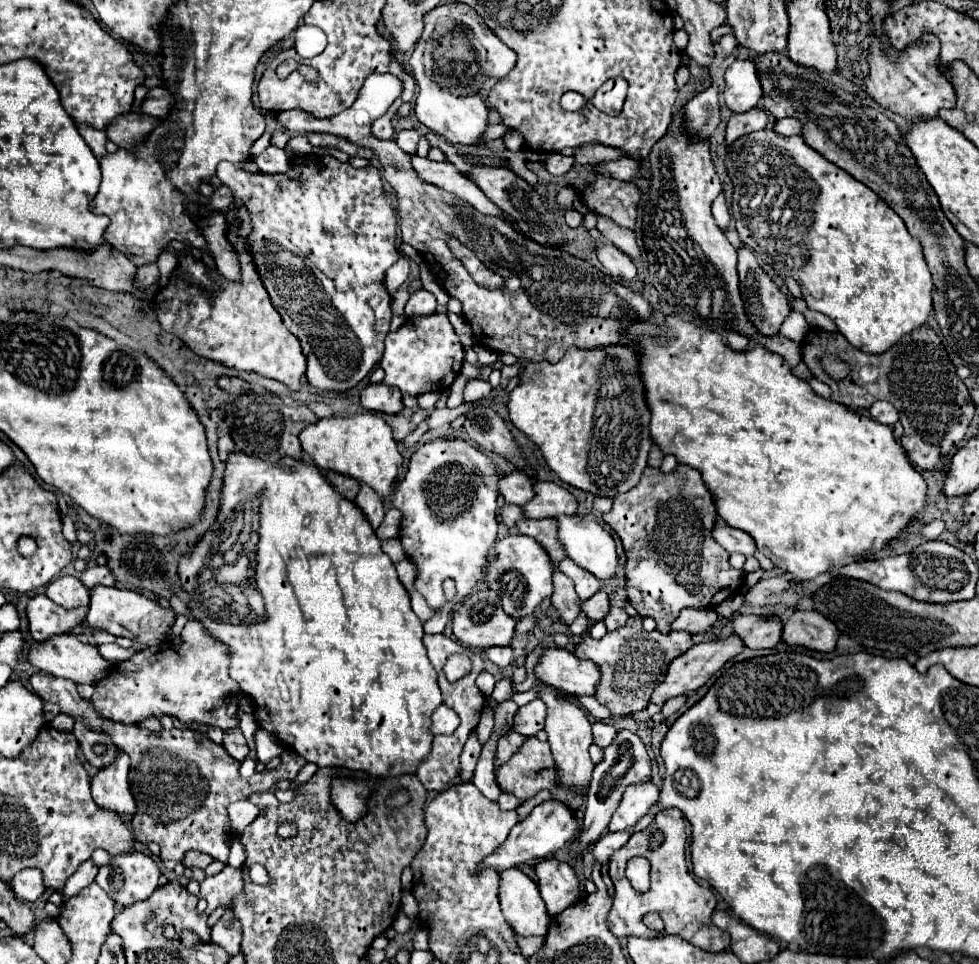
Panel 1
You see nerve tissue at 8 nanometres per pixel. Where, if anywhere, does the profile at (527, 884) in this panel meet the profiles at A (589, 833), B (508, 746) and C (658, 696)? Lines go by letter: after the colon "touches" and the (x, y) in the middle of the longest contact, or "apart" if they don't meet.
A: apart
B: apart
C: apart

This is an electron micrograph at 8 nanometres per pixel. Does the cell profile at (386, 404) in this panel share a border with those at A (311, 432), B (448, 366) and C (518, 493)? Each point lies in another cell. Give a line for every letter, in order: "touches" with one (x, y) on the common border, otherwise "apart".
A: touches (372, 411)
B: touches (393, 386)
C: apart

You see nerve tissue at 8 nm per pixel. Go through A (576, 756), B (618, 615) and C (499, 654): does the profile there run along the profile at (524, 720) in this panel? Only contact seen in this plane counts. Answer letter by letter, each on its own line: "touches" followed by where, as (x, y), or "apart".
A: touches (545, 712)
B: apart
C: apart

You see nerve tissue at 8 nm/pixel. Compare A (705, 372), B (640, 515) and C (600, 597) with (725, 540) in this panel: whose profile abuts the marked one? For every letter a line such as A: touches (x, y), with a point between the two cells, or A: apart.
A: touches (743, 531)
B: touches (717, 541)
C: apart

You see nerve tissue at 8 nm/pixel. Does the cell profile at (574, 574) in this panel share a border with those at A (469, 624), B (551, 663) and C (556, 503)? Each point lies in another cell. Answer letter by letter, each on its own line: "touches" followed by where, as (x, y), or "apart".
A: apart
B: apart
C: apart

